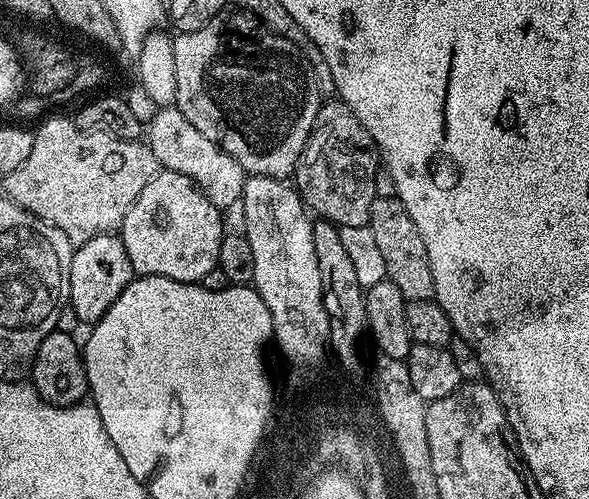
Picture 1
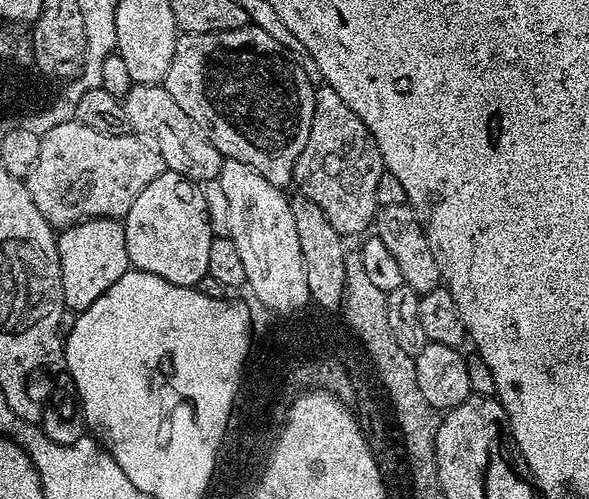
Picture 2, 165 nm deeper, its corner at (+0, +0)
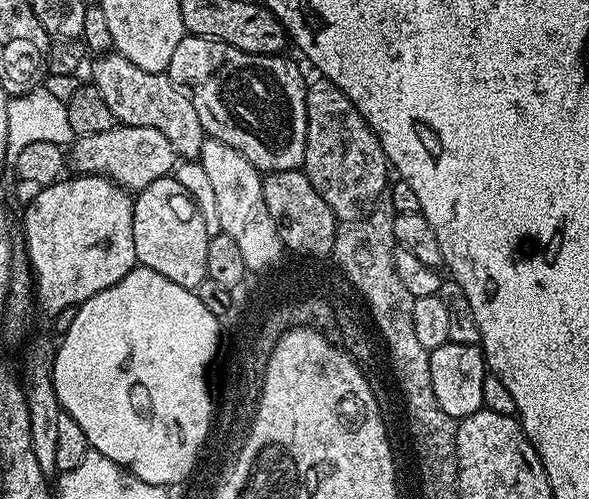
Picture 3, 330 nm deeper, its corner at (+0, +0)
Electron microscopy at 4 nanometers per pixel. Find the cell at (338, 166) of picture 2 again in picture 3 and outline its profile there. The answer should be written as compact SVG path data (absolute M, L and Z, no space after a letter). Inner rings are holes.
M316 78L313 84L311 81L307 85L307 90L308 125L302 170L310 178L310 186L322 194L326 206L330 206L337 221L359 220L365 209L379 201L389 187L388 155L382 150L380 140L366 118L362 118L354 102L350 102L350 98L346 98L346 94L342 94L334 82Z

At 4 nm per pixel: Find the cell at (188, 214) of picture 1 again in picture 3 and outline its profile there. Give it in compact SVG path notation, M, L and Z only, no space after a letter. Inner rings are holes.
M175 175L158 178L150 182L150 186L135 193L132 209L137 265L162 274L162 278L170 278L170 282L178 286L193 290L208 279L206 250L210 238L206 234L206 222L202 222L198 206L190 198L190 194L182 190Z

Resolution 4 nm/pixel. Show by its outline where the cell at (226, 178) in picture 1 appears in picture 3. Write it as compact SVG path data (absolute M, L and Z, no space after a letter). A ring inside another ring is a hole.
M115 50L97 55L95 60L91 83L95 84L98 94L102 94L106 106L110 106L110 114L114 114L116 121L121 125L146 126L150 130L158 130L166 134L170 146L181 161L199 161L206 133L187 91L173 84L167 74L141 70L139 66L134 66L134 62L130 62L130 58L121 56Z

